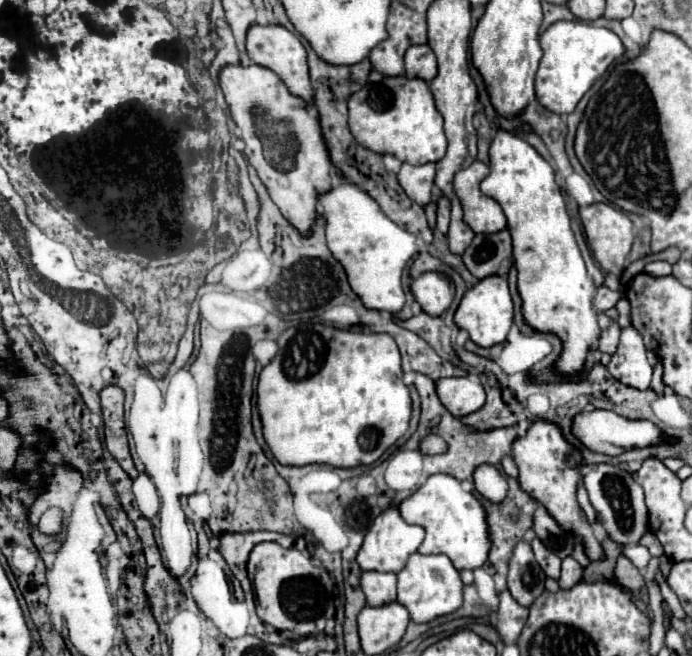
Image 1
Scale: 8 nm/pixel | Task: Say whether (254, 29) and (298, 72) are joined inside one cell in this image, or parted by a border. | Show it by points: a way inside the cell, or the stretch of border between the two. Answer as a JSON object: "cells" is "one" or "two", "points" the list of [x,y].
{"cells":"one","points":[[279,55],[295,60]]}

